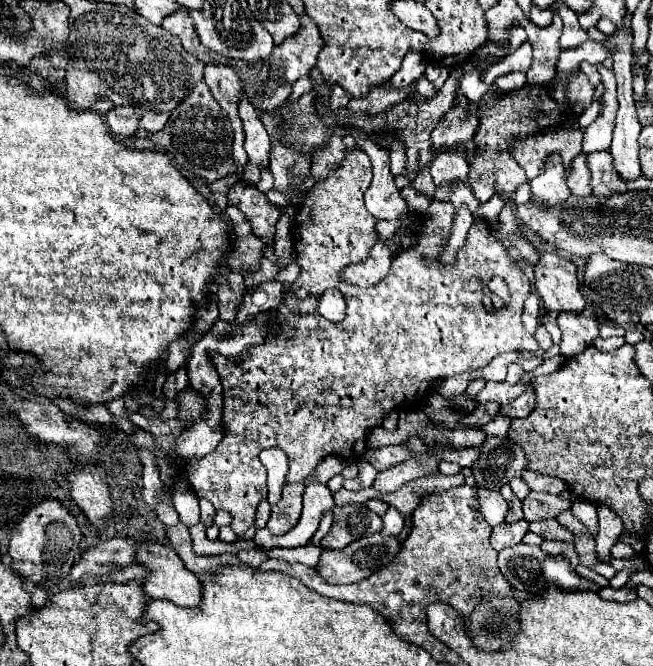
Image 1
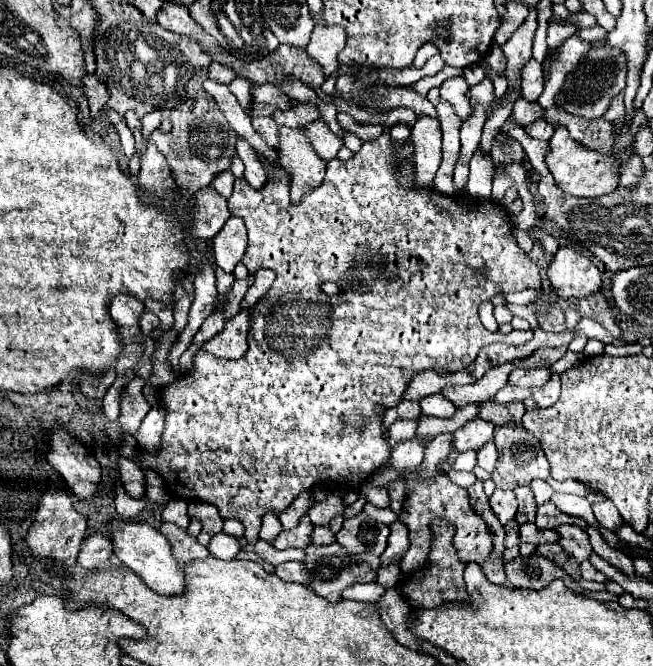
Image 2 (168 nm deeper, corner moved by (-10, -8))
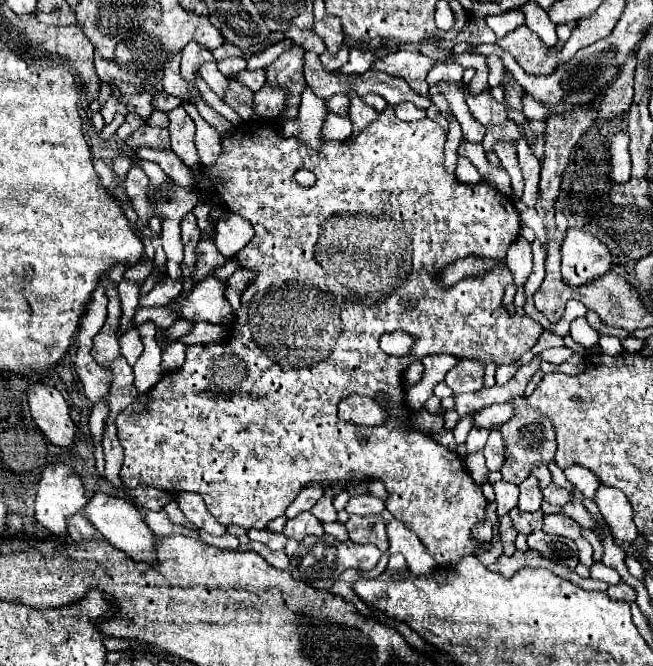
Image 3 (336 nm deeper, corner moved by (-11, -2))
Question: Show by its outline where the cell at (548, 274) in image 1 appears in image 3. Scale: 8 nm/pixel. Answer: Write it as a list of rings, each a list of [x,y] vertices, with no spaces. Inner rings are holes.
[[[569,228],[561,244],[561,274],[569,286],[587,284],[591,278],[609,272],[613,256],[609,248],[585,230]]]

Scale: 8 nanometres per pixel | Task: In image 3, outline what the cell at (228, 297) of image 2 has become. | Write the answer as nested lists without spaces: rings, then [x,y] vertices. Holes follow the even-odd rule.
[[[207,276],[197,282],[191,294],[179,294],[175,302],[169,304],[181,320],[189,322],[211,322],[211,324],[229,324],[235,318],[229,302],[225,300],[225,282]]]

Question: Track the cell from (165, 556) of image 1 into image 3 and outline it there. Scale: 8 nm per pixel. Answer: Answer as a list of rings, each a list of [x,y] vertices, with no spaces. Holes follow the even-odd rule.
[[[97,492],[97,494],[93,494],[89,498],[89,502],[85,506],[85,518],[97,528],[97,532],[107,542],[111,542],[115,548],[123,550],[129,558],[133,558],[133,560],[145,560],[145,562],[155,560],[155,536],[149,530],[149,526],[145,524],[143,514],[133,506],[131,500]]]

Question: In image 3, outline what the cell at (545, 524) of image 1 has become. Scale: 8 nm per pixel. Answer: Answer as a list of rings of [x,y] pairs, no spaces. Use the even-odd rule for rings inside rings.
[[[513,508],[509,512],[511,520],[513,520],[513,526],[517,532],[521,534],[531,534],[535,530],[541,530],[543,526],[543,512],[537,510],[537,512],[521,512],[517,508]]]

